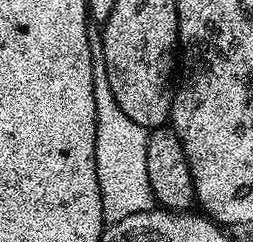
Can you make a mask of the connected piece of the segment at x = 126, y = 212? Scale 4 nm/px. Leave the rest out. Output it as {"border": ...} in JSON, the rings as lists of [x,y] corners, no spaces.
{"border":[[[89,30],[90,57],[94,73],[94,109],[96,110],[96,172],[98,189],[102,193],[102,213],[105,224],[122,221],[122,217],[134,217],[134,213],[153,210],[156,198],[150,189],[150,177],[146,173],[146,141],[149,128],[138,125],[114,101],[110,93],[110,81],[106,77],[106,61],[102,53],[102,35],[99,30]]]}

